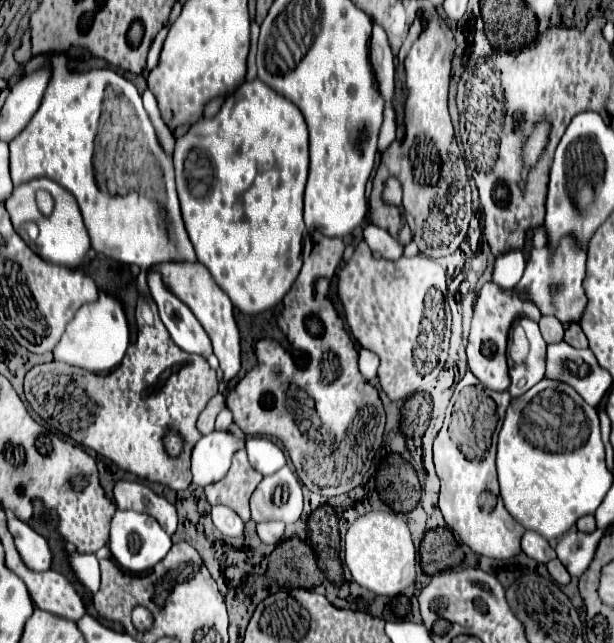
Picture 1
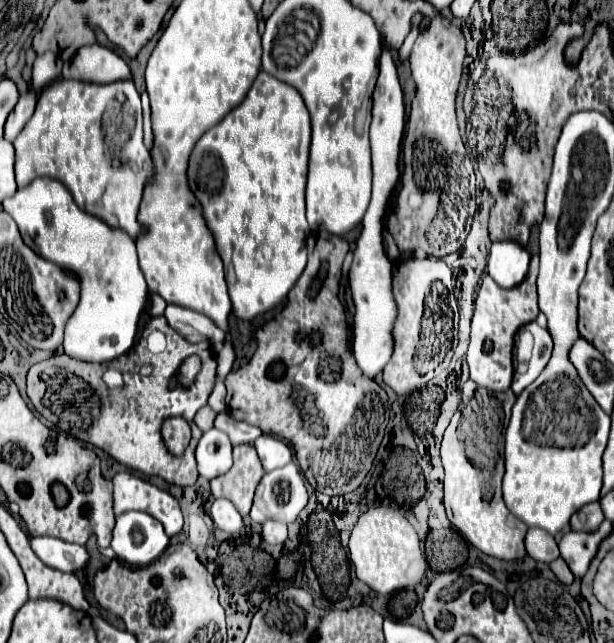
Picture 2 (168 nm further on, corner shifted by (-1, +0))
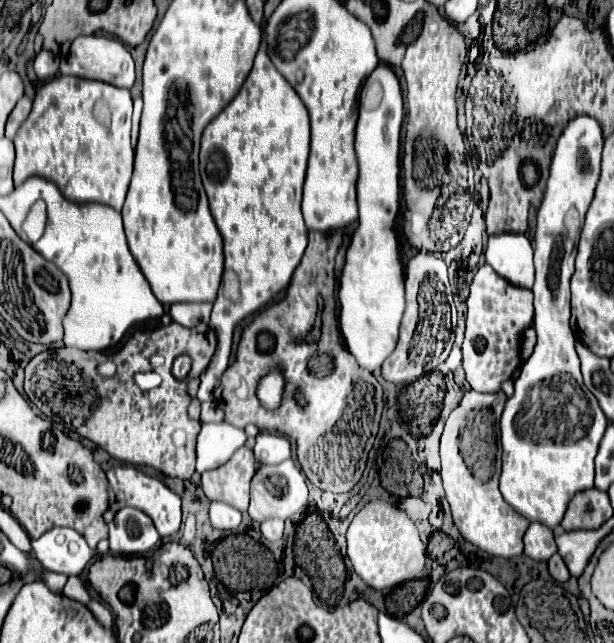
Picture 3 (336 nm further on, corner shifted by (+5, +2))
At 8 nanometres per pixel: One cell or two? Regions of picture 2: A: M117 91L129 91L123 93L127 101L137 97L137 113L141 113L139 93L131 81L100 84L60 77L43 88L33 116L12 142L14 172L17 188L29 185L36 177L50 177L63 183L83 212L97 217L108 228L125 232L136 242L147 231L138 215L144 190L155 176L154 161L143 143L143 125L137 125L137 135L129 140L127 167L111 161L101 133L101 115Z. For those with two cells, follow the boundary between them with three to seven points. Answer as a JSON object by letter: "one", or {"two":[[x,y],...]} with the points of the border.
{"A":"one"}

